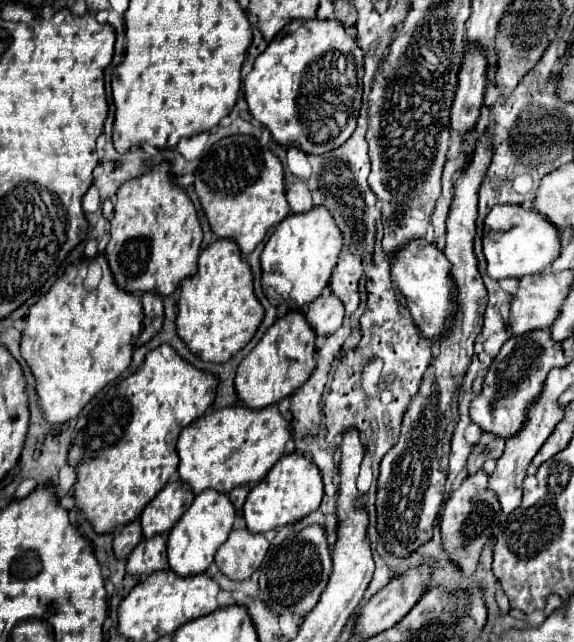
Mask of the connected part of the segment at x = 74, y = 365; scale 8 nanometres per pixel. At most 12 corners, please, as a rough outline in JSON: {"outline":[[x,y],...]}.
{"outline":[[104,255],[30,307],[20,351],[42,415],[74,419],[128,369],[140,295]]}

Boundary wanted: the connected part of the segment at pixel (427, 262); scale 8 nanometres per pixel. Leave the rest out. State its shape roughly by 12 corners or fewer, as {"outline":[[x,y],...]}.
{"outline":[[426,239],[390,259],[390,277],[426,339],[456,307],[450,261]]}

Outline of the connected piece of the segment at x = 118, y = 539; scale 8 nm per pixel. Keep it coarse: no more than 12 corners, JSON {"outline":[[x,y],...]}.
{"outline":[[138,521],[116,531],[114,557],[126,559],[140,541]]}

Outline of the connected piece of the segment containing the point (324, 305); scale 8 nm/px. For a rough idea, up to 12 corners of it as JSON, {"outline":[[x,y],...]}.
{"outline":[[326,287],[306,309],[318,337],[338,331],[344,305]]}

